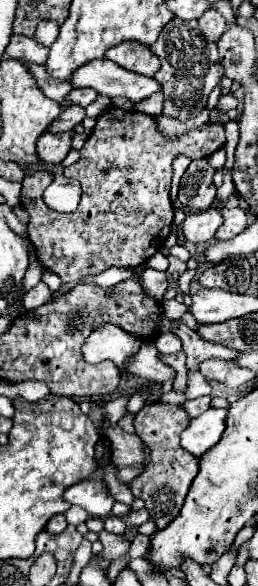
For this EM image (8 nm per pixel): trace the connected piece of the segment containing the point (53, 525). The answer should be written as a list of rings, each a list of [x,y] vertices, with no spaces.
[[[56,514],[56,516],[52,516],[52,520],[46,524],[46,532],[50,532],[50,534],[60,534],[66,526],[68,526],[68,524],[66,524],[64,516],[62,516],[62,514]]]

